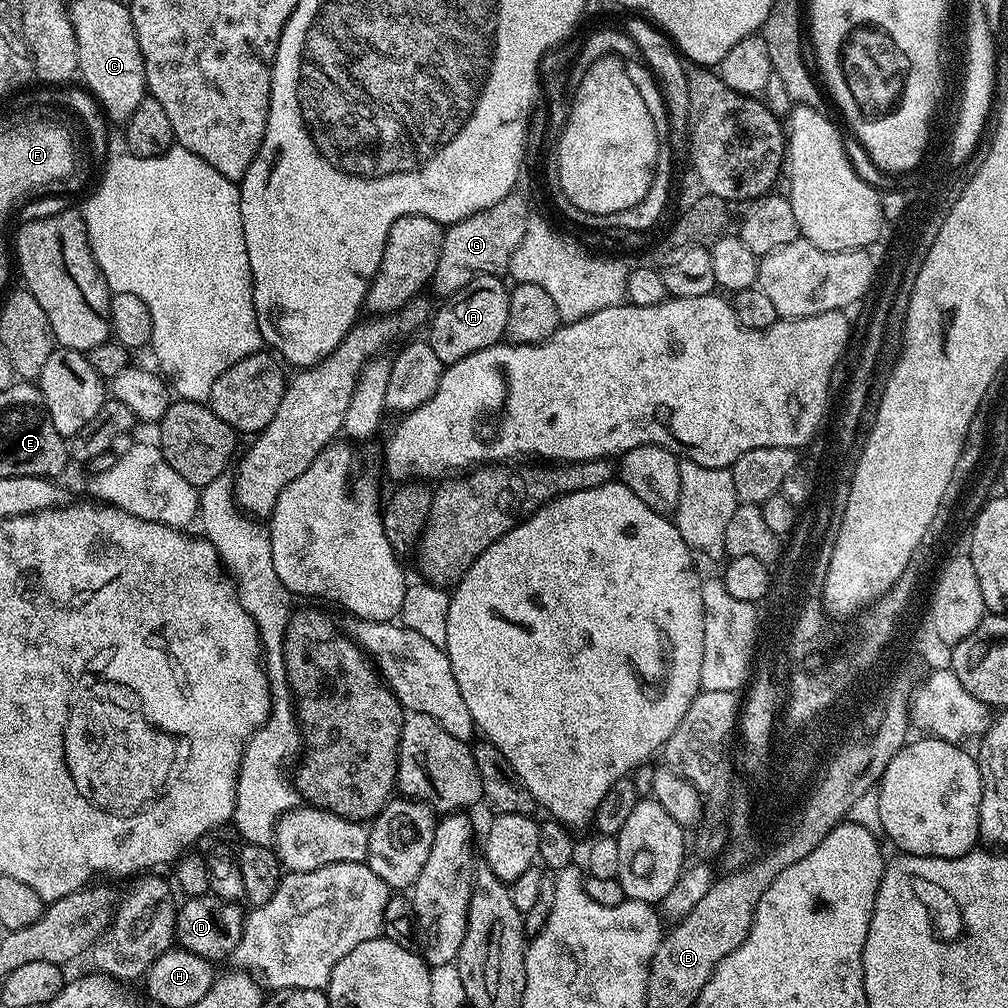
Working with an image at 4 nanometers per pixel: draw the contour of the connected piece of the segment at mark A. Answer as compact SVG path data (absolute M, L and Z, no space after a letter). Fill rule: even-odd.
M479 276L470 281L462 290L458 290L454 295L447 297L441 303L444 305L437 312L435 309L430 320L432 329L426 333L426 339L428 345L434 350L434 354L438 354L438 358L445 366L458 362L478 350L486 350L505 339L506 317L510 314L510 298L508 297L510 288L509 285L504 285L504 282L499 276Z

